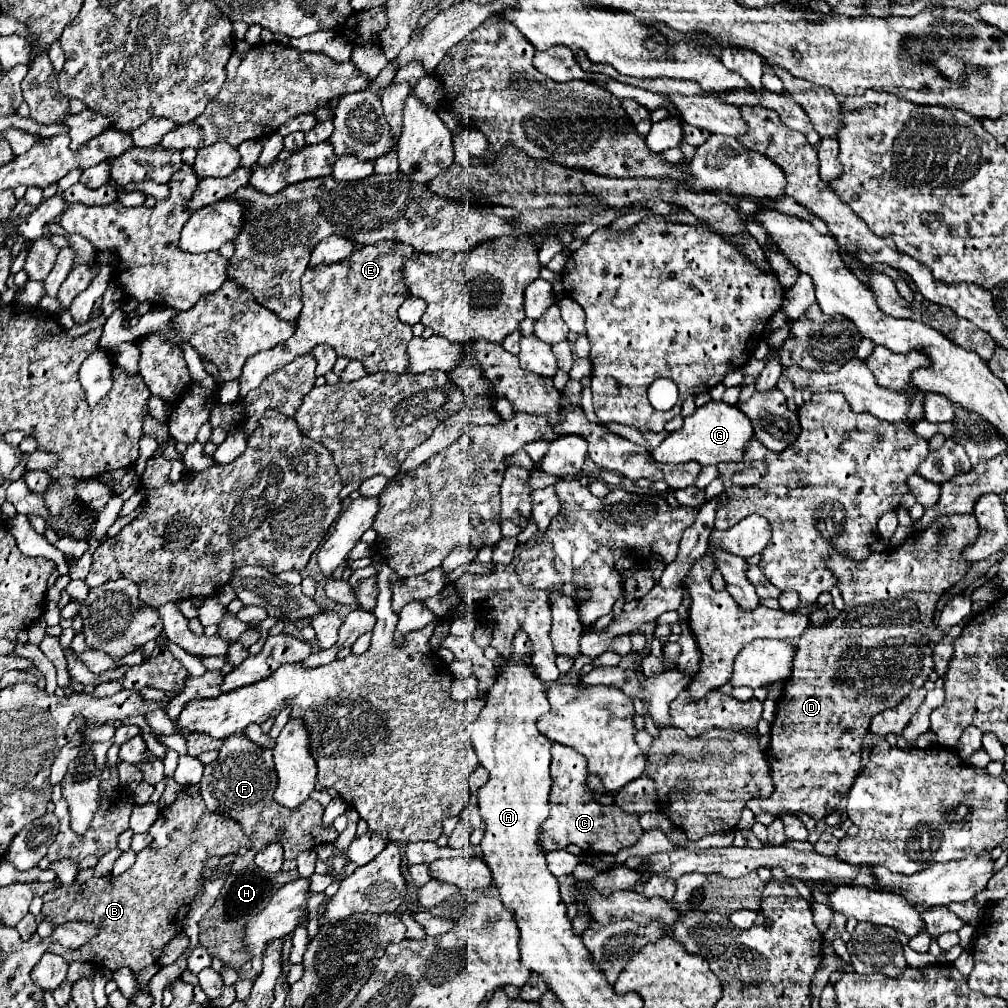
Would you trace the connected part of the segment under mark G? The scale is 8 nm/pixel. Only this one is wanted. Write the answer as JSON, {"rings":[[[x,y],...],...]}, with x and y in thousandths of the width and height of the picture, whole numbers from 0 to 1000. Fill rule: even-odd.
{"rings":[[[703,398],[688,412],[678,416],[678,424],[666,428],[652,443],[644,443],[644,449],[654,459],[684,459],[713,461],[717,457],[737,457],[741,438],[747,434],[745,418],[727,402],[717,398]]]}

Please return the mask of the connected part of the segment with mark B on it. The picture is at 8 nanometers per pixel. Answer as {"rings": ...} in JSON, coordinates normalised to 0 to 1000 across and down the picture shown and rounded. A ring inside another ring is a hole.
{"rings":[[[197,779],[186,781],[178,787],[176,795],[170,801],[160,803],[156,814],[150,818],[148,828],[152,830],[150,838],[146,838],[142,844],[136,846],[134,858],[124,864],[118,870],[106,868],[106,870],[90,870],[86,876],[78,878],[72,876],[70,880],[59,880],[55,884],[45,886],[43,890],[43,910],[53,916],[55,920],[72,912],[88,912],[96,920],[96,930],[92,930],[86,938],[80,941],[70,943],[60,937],[52,936],[47,944],[61,947],[64,953],[71,955],[74,953],[88,954],[92,957],[102,957],[110,963],[128,959],[130,963],[140,963],[152,955],[156,955],[158,947],[162,945],[162,939],[180,924],[180,916],[186,910],[186,906],[191,900],[191,894],[195,890],[195,884],[201,878],[201,856],[207,850],[221,850],[227,846],[233,846],[237,840],[247,840],[247,832],[243,830],[239,818],[223,809],[209,807],[203,801],[203,795],[197,787]]]}

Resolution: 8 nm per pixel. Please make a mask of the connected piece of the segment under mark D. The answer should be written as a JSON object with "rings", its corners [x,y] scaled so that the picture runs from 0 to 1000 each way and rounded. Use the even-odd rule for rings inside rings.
{"rings":[[[965,509],[941,511],[941,515],[934,515],[934,519],[941,523],[934,535],[930,535],[930,527],[906,527],[896,542],[866,549],[858,557],[846,557],[836,553],[836,549],[826,549],[818,555],[832,576],[830,582],[838,594],[838,604],[816,622],[805,620],[799,624],[791,638],[787,670],[777,682],[777,695],[771,693],[765,737],[761,741],[769,785],[763,793],[743,793],[741,801],[749,809],[759,805],[767,809],[799,807],[811,814],[818,813],[830,803],[854,765],[856,733],[862,727],[866,709],[890,701],[902,686],[916,682],[922,674],[922,668],[926,666],[926,646],[918,640],[920,634],[914,634],[914,624],[926,618],[932,592],[951,578],[963,564],[963,559],[959,559],[953,549],[957,543],[965,541],[971,531],[971,521]]]}

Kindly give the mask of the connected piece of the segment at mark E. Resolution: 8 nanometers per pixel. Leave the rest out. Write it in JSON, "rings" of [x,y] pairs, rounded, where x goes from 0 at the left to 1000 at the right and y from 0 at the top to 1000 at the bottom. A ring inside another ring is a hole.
{"rings":[[[372,241],[354,247],[342,259],[305,265],[299,279],[301,311],[295,318],[293,330],[281,342],[267,348],[257,348],[245,356],[237,374],[237,394],[243,394],[249,386],[257,384],[265,372],[289,360],[293,354],[307,350],[318,340],[330,344],[334,354],[360,358],[364,370],[403,370],[406,358],[402,344],[410,330],[406,322],[396,318],[394,307],[406,295],[398,265],[408,253],[410,245],[402,241]]]}

